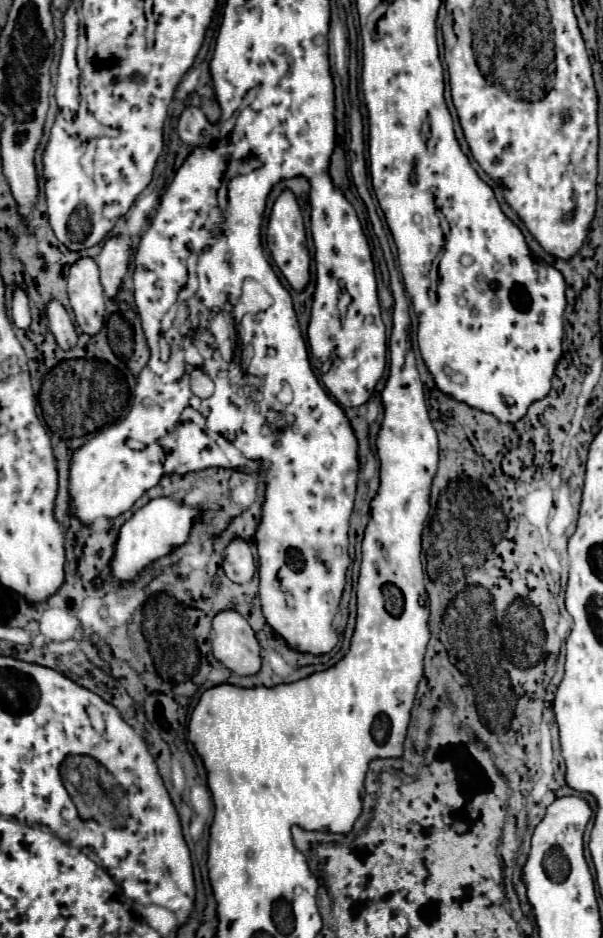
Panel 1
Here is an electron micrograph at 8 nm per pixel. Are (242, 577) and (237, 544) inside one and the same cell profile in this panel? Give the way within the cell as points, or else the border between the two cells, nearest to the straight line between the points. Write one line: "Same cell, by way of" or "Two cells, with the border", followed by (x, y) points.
Same cell, by way of (237, 561)

